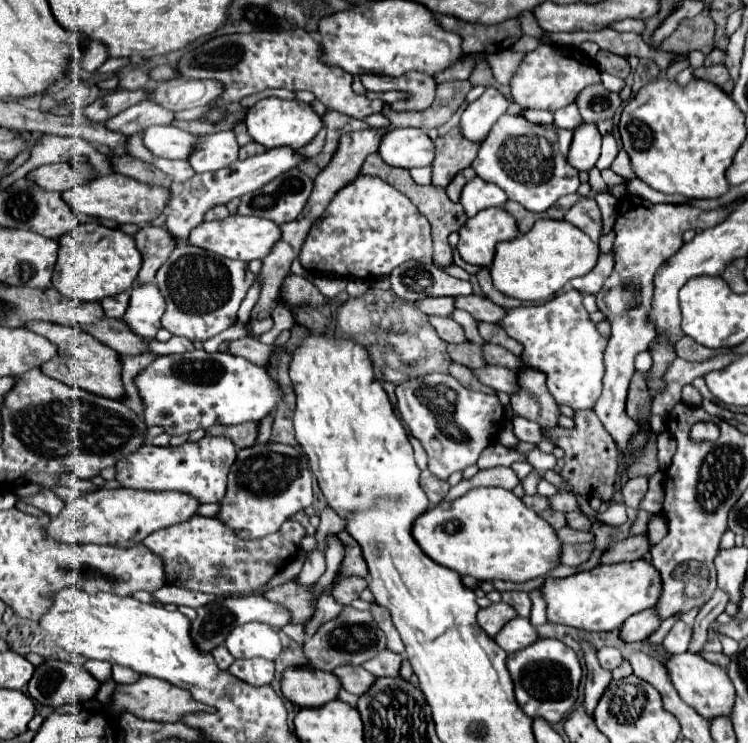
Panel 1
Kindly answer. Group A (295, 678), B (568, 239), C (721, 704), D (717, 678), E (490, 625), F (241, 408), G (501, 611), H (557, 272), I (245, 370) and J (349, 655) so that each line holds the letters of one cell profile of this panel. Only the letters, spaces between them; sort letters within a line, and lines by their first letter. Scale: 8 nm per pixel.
A
B H
C D
E G
F I
J

